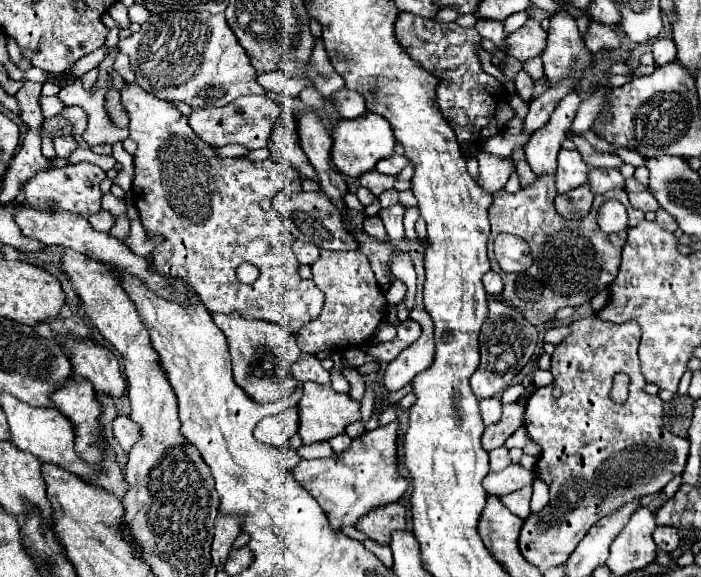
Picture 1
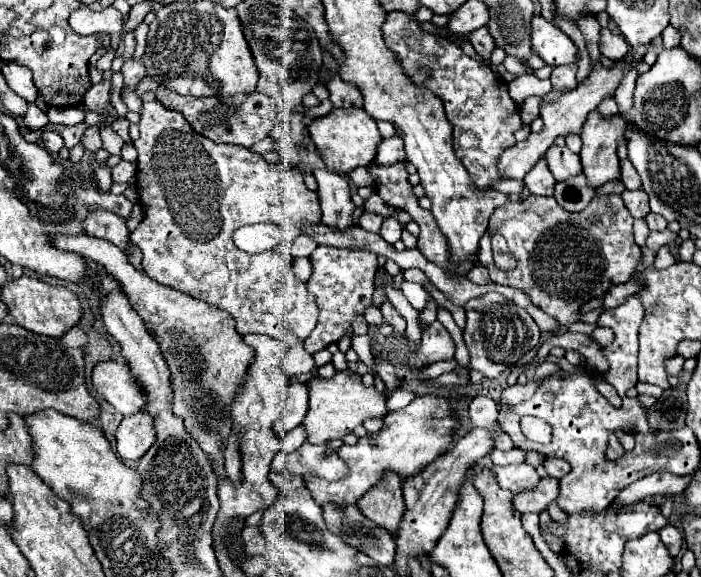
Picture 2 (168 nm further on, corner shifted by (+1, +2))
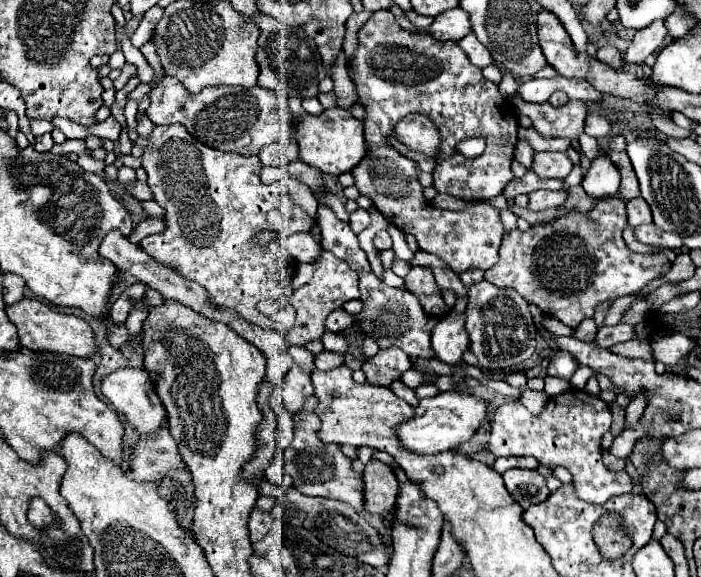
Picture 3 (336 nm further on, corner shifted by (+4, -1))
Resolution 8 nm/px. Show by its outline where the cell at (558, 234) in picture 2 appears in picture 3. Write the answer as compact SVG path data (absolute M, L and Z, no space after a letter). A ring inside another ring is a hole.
M617 197L601 199L591 213L571 213L547 225L533 225L529 231L509 231L503 237L499 249L499 261L485 271L485 279L497 287L513 287L527 303L535 303L545 315L551 315L575 329L583 319L591 319L595 307L613 301L621 295L639 293L649 281L663 277L671 269L671 261L665 253L633 253L625 245L621 231L627 223L625 203Z

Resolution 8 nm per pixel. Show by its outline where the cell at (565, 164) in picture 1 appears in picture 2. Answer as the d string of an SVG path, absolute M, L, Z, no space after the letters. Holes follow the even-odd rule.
M550 146L546 152L546 160L550 166L550 172L554 174L556 182L564 182L572 176L582 174L582 164L580 164L580 156L570 152L566 146Z

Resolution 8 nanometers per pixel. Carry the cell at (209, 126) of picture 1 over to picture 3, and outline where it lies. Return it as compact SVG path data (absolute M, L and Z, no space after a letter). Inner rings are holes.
M163 75L163 79L151 89L149 97L151 97L151 107L147 109L147 117L155 125L181 123L181 125L185 125L185 129L193 137L197 137L203 145L209 145L213 149L233 151L233 153L249 157L249 155L257 155L265 145L289 143L289 139L291 139L293 115L291 115L289 107L279 111L275 91L263 89L259 85L251 87L251 89L247 89L247 87L207 87L205 91L199 91L199 95L191 95L177 79L171 79L169 75Z

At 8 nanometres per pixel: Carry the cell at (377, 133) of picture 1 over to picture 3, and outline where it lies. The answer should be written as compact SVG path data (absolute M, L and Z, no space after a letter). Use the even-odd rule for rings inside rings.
M333 107L325 109L321 115L303 115L297 121L295 139L299 145L299 161L327 173L341 175L351 171L365 155L365 137L363 137L363 121L355 119L347 109Z

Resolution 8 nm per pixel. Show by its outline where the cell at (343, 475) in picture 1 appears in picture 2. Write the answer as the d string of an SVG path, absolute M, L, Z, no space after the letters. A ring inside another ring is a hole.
M436 396L414 398L406 408L386 414L384 426L378 434L366 434L358 438L358 444L340 446L336 450L336 454L348 466L348 474L342 480L326 482L318 476L304 476L304 482L320 506L326 502L338 506L356 504L360 496L364 496L370 488L374 488L374 484L384 480L386 472L394 472L402 480L406 480L408 476L418 474L422 468L434 462L440 454L448 450L450 434L452 428L456 426L458 424L450 414L450 404L444 398L436 398ZM370 440L374 440L374 444L370 444Z

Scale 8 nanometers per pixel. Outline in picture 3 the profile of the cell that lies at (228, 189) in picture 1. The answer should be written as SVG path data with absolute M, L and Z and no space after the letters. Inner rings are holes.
M163 125L155 127L149 145L143 153L143 169L149 175L147 185L151 187L155 201L167 211L167 229L159 235L149 235L141 241L141 249L147 251L155 261L159 261L165 267L175 269L179 275L187 277L189 281L199 283L201 287L207 289L211 295L211 301L235 309L243 319L247 319L253 325L259 327L269 327L279 333L287 333L295 317L293 315L273 315L265 317L261 315L255 305L261 299L289 299L293 295L291 289L291 277L295 273L293 263L289 261L287 249L283 247L285 237L299 233L299 231L309 231L313 221L309 215L301 209L295 207L289 199L289 193L283 185L273 183L273 185L263 185L259 179L261 171L261 161L257 155L253 157L243 157L237 153L223 153L217 149L211 149L203 143L199 143L195 137L187 133L185 127L181 125ZM261 231L275 231L279 237L271 241L269 245L257 245L253 239Z

